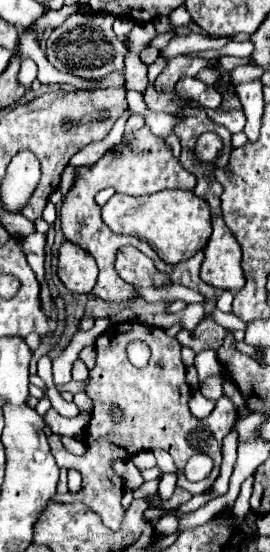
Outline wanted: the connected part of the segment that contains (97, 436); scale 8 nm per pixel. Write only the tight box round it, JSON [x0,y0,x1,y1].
[48,322,236,530]

